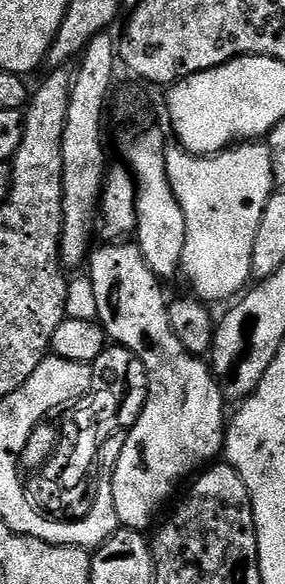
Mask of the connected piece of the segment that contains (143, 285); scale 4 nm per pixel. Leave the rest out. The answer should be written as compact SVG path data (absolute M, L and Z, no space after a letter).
M105 243L102 246L102 249L94 248L87 261L87 276L91 287L95 287L97 321L110 342L130 349L139 358L149 380L143 411L128 429L123 451L119 451L119 459L113 464L111 492L120 524L127 529L145 531L149 524L154 524L153 516L176 491L177 484L184 477L192 478L198 471L218 460L227 432L227 399L221 392L212 368L198 354L187 351L187 347L183 347L183 343L179 343L171 331L167 296L161 290L162 278L155 276L151 267L147 267L139 247L135 243Z

